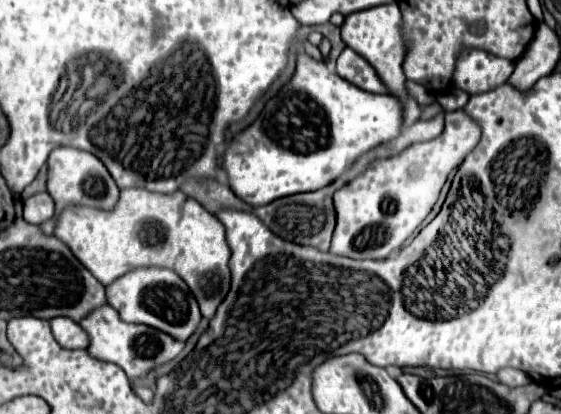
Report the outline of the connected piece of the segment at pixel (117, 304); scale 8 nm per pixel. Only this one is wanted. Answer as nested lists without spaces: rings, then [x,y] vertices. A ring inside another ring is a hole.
[[[134,268],[126,276],[120,276],[112,284],[108,284],[106,292],[108,304],[120,314],[124,322],[158,328],[182,342],[188,340],[202,318],[198,302],[192,296],[188,284],[170,268]]]

